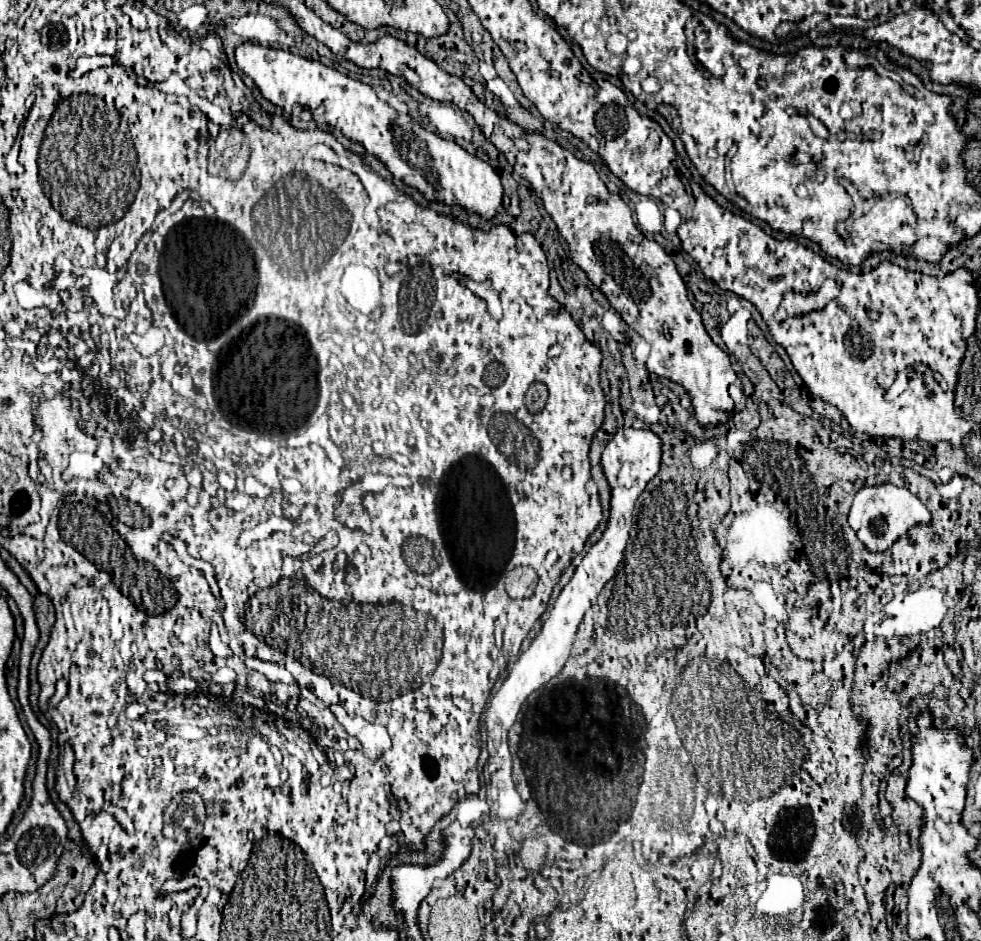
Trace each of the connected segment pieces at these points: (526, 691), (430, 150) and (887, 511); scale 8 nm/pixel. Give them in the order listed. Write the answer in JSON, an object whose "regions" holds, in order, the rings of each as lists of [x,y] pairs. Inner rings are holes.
{"regions":[[[[619,428],[617,434],[611,438],[611,442],[605,446],[605,450],[601,454],[603,474],[611,488],[611,510],[609,510],[607,528],[605,528],[603,536],[583,556],[581,564],[575,568],[575,574],[571,576],[571,580],[561,590],[559,598],[555,600],[555,606],[553,606],[549,618],[545,620],[541,632],[531,642],[529,650],[519,656],[511,674],[501,684],[497,694],[491,698],[489,708],[487,708],[487,716],[485,716],[487,734],[489,734],[487,748],[491,754],[489,754],[487,766],[483,768],[483,774],[487,774],[485,784],[487,784],[487,796],[489,796],[491,808],[499,818],[517,818],[525,808],[521,796],[515,790],[513,778],[511,778],[513,760],[511,760],[511,752],[509,752],[507,734],[509,734],[511,726],[515,724],[519,708],[529,698],[529,694],[533,694],[543,684],[547,684],[551,678],[555,678],[561,672],[563,664],[567,662],[573,638],[577,634],[579,624],[583,622],[585,610],[601,594],[603,586],[615,576],[615,570],[617,570],[619,562],[623,560],[625,544],[629,540],[633,504],[639,498],[639,494],[645,490],[647,482],[659,472],[659,464],[661,464],[661,440],[651,430]]],[[[253,42],[241,44],[235,56],[237,66],[253,78],[265,100],[283,108],[287,114],[293,112],[295,104],[309,110],[317,124],[341,130],[345,138],[363,144],[367,154],[381,160],[395,178],[417,188],[425,200],[457,204],[469,214],[479,214],[487,220],[493,220],[503,206],[503,184],[487,162],[475,158],[453,140],[443,140],[435,132],[427,132],[409,114],[393,110],[387,102],[377,98],[371,86],[351,80],[321,62]]],[[[881,484],[881,486],[865,486],[857,492],[853,506],[847,518],[849,526],[857,532],[857,538],[865,544],[871,552],[885,552],[893,546],[893,542],[909,532],[909,528],[923,524],[931,524],[931,512],[923,506],[923,502],[913,496],[907,488],[899,488],[895,484]]]]}

